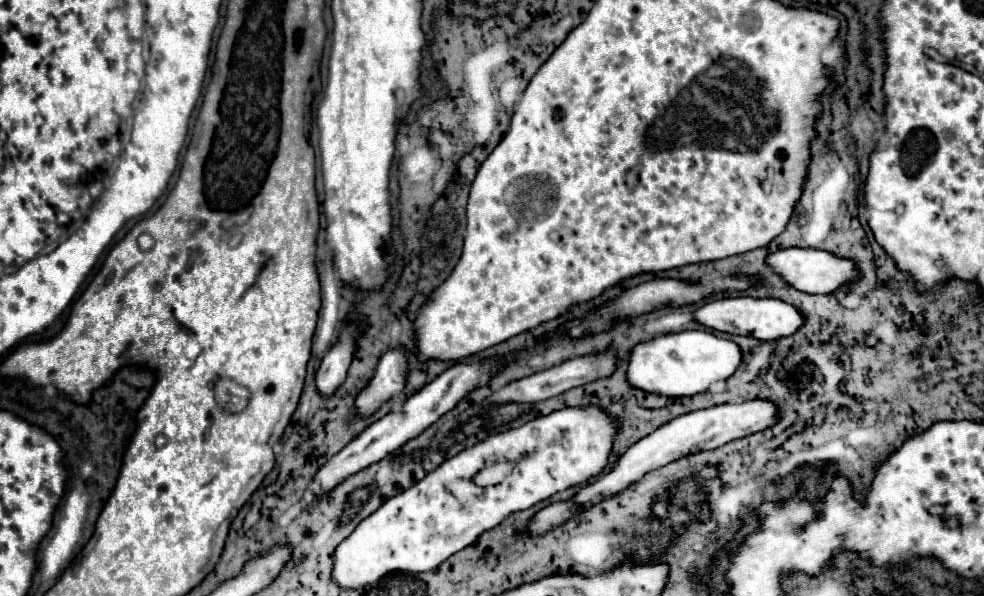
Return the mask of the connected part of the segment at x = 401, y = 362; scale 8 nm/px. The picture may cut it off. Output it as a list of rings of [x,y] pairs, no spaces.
[[[404,347],[388,349],[372,377],[366,389],[356,399],[358,415],[368,417],[372,415],[382,403],[386,403],[392,395],[400,393],[406,383],[406,371],[408,371],[408,357],[410,353]]]

